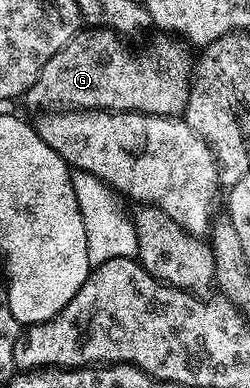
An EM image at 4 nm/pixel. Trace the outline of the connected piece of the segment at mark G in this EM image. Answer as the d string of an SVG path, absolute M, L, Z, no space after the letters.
M82 28L63 48L55 51L51 59L47 59L43 71L39 71L35 83L25 92L24 104L41 111L49 111L57 106L86 111L104 109L122 113L146 113L152 117L175 117L184 114L189 98L189 82L193 80L195 68L195 53L192 53L194 50L177 35L157 36L161 37L155 38L150 45L145 45L142 49L128 49L121 42L124 41L122 34L112 29Z

